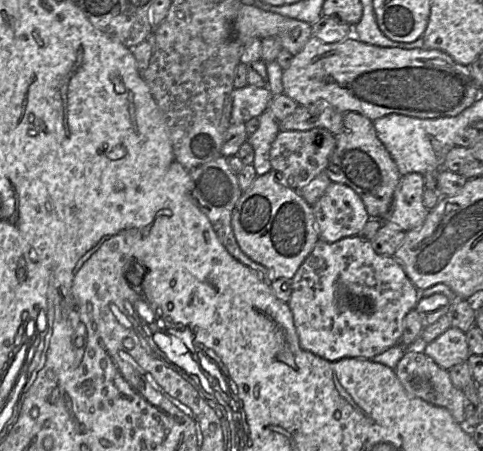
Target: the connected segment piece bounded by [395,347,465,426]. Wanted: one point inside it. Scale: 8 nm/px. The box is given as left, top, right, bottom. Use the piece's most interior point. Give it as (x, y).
(421, 377)

